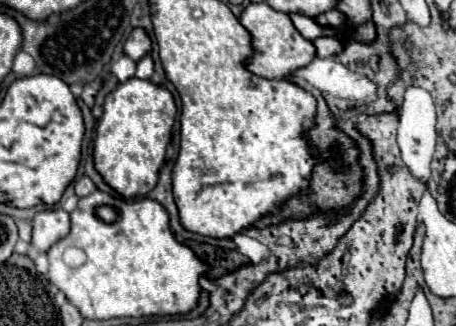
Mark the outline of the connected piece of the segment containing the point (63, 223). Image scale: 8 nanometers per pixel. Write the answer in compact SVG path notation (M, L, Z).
M43 209L33 217L33 235L29 257L35 259L41 253L47 253L57 241L69 233L69 213L63 209Z

